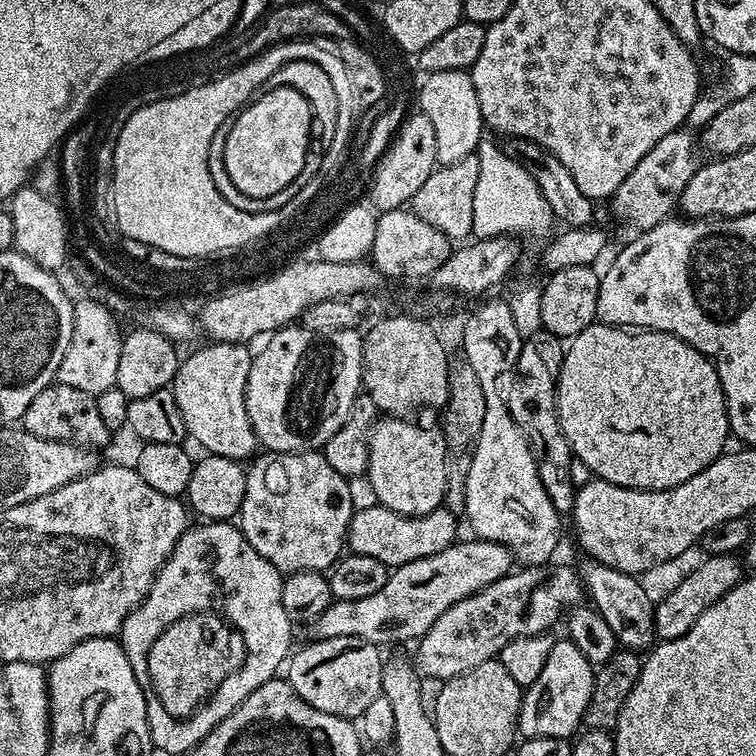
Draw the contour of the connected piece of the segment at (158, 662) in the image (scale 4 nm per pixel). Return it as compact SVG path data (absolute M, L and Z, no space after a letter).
M216 614L183 616L170 626L166 626L166 630L162 630L150 646L148 684L156 695L157 702L164 707L165 717L187 717L205 702L227 675L234 674L239 669L244 658L244 644L227 620Z

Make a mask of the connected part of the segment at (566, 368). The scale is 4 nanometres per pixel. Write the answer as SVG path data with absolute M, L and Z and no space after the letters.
M593 322L567 341L564 360L560 363L560 375L556 377L556 418L558 427L566 438L568 447L575 459L589 468L593 477L617 484L623 488L659 490L673 488L698 474L706 465L725 451L724 439L729 439L728 411L724 405L724 391L716 373L716 366L703 356L697 348L690 346L682 338L669 332L651 330L629 331L623 326L613 326Z

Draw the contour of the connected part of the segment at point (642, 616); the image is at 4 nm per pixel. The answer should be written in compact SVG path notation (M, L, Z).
M586 558L578 566L578 575L581 585L585 588L592 601L591 605L596 610L615 635L617 643L626 650L639 651L640 648L651 645L654 638L653 612L654 604L643 593L635 575L614 570L596 560Z

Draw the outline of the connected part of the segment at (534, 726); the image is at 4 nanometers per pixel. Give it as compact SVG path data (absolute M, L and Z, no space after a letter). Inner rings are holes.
M569 638L557 639L550 650L550 658L546 658L546 666L542 666L542 674L534 678L529 688L523 689L520 715L516 718L517 733L530 740L568 740L577 731L575 728L581 727L584 711L592 697L593 679L593 665L579 652L578 646Z

